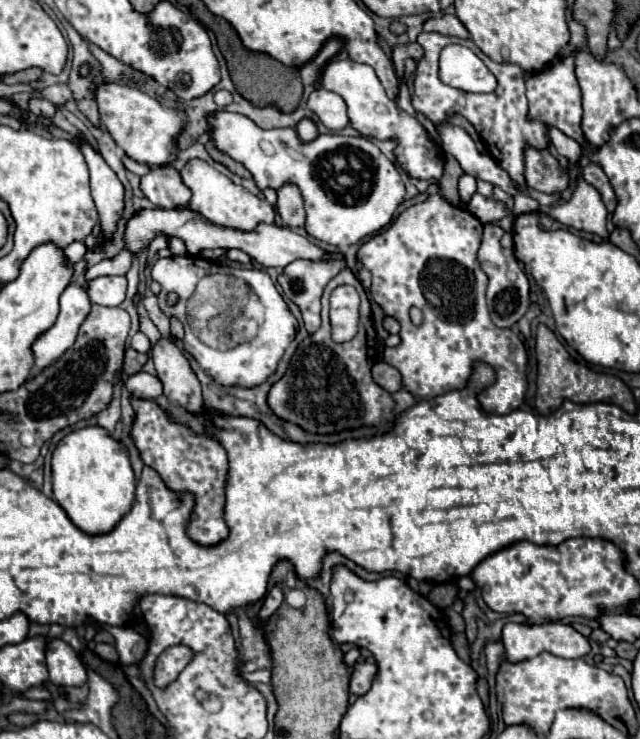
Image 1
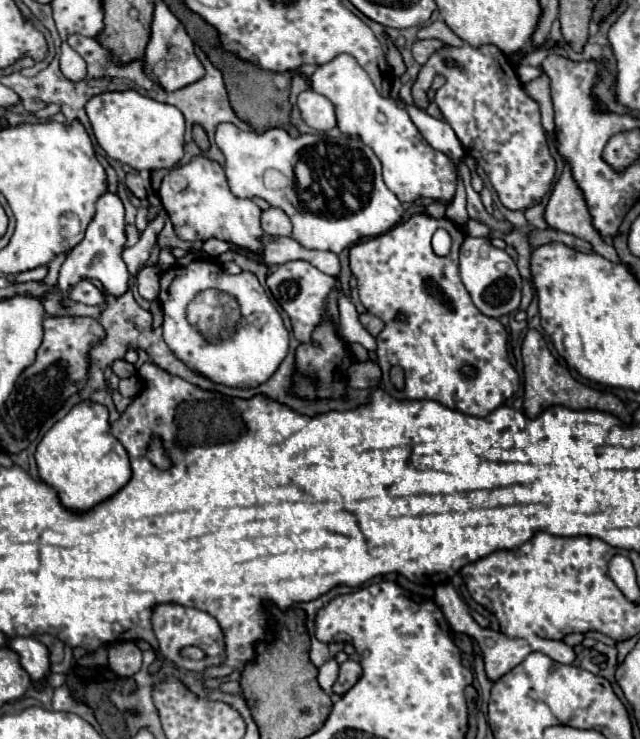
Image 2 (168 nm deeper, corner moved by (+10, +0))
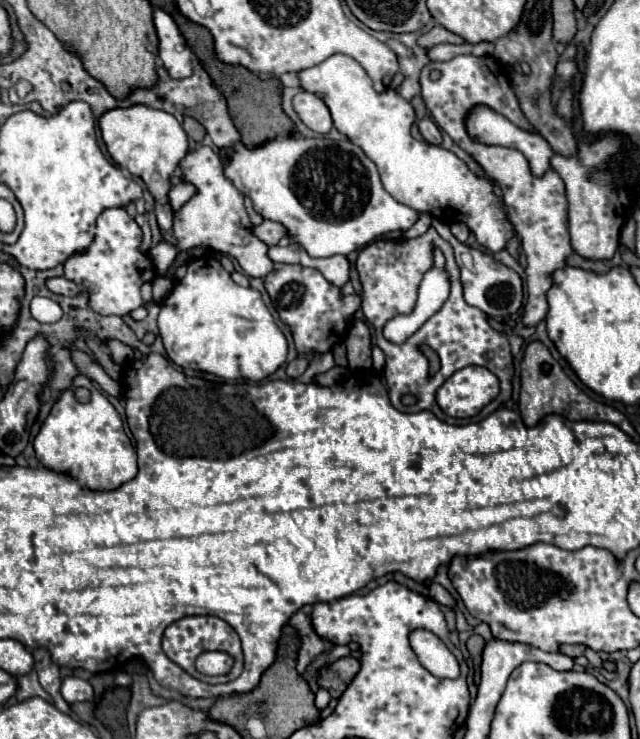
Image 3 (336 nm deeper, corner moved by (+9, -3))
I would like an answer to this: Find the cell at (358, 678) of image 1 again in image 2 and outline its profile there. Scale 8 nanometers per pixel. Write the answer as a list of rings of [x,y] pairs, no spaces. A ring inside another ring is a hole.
[[[348,659],[340,665],[340,675],[338,675],[338,681],[334,683],[334,693],[338,695],[344,695],[348,689],[352,689],[356,685],[356,681],[362,677],[362,667],[360,663]]]

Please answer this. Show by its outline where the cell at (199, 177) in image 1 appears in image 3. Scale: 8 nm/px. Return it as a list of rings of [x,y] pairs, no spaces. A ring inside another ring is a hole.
[[[199,146],[181,160],[183,178],[197,186],[197,194],[175,212],[173,236],[179,250],[189,250],[195,246],[205,246],[215,252],[235,258],[243,274],[251,278],[265,278],[273,270],[273,262],[267,256],[267,246],[253,236],[251,220],[243,206],[243,196],[233,188],[233,184],[223,174],[221,158],[207,146]]]

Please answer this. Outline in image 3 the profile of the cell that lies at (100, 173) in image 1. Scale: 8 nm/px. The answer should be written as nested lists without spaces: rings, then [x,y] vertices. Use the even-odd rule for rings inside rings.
[[[109,208],[97,218],[97,230],[91,248],[85,254],[75,254],[65,262],[65,278],[79,286],[91,288],[99,276],[97,268],[105,268],[105,314],[125,316],[143,304],[141,284],[155,278],[151,258],[139,250],[141,240],[143,232],[139,224],[123,208]]]

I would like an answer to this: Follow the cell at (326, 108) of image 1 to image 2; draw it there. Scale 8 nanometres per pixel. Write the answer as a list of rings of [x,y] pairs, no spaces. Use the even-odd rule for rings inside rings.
[[[306,89],[304,93],[298,95],[298,109],[302,113],[302,119],[318,131],[328,131],[336,127],[336,117],[334,117],[334,105],[330,99],[324,95]]]

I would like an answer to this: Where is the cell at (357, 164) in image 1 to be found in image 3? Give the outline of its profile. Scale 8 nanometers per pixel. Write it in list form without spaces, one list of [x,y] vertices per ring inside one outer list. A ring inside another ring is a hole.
[[[277,138],[257,148],[245,148],[241,142],[233,148],[233,156],[225,162],[225,176],[243,196],[253,200],[253,208],[265,220],[281,222],[289,238],[301,244],[313,258],[361,250],[387,232],[409,230],[419,218],[417,210],[397,202],[385,192],[377,166],[349,140]],[[303,152],[307,152],[307,172],[301,174],[301,200],[297,200],[291,190],[291,178],[297,164],[305,160]]]

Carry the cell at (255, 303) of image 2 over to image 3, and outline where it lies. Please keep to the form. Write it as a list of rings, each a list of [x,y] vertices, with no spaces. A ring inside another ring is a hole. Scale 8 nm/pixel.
[[[199,258],[187,266],[187,274],[179,280],[171,294],[161,302],[157,316],[157,328],[163,338],[167,356],[181,368],[203,370],[227,380],[251,380],[259,382],[271,376],[287,358],[287,340],[275,324],[271,312],[261,300],[261,294],[253,288],[243,288],[233,282],[231,274],[221,266],[217,258]]]

